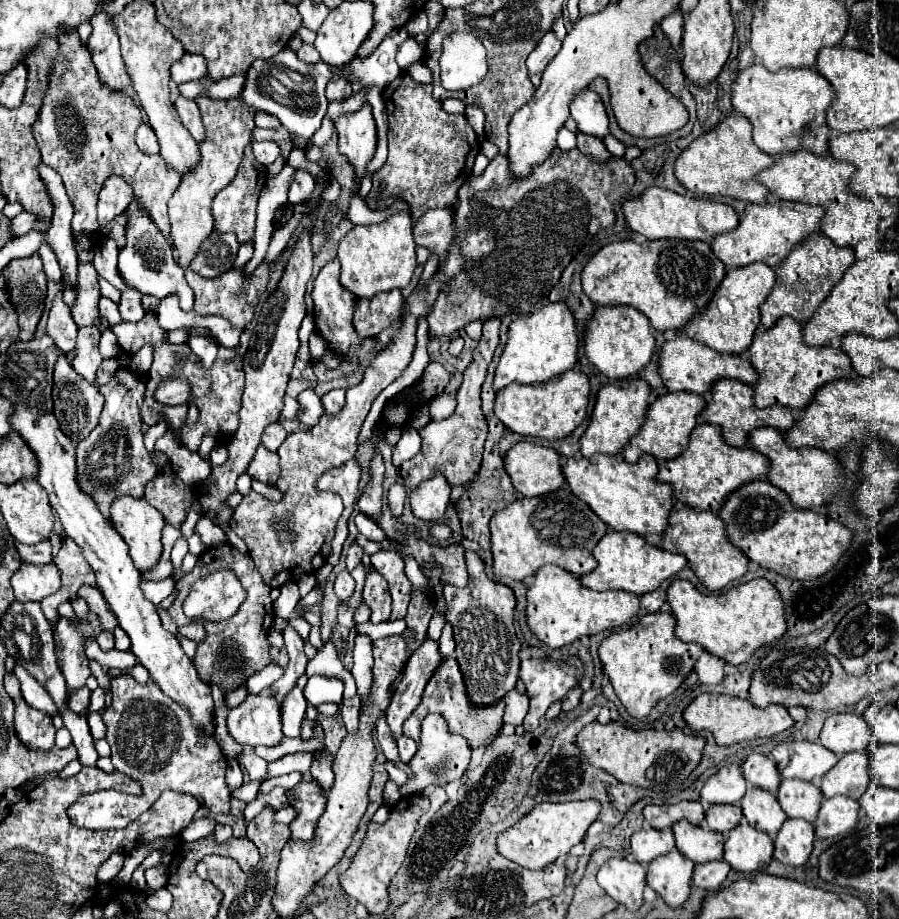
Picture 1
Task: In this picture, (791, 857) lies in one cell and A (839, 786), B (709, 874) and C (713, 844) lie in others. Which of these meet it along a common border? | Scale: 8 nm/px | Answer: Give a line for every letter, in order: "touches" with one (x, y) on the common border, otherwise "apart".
A: apart
B: apart
C: apart

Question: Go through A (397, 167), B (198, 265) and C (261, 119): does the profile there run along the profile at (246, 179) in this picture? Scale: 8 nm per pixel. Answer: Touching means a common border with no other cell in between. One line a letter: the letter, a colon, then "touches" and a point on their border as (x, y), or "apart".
A: apart
B: touches (228, 231)
C: apart

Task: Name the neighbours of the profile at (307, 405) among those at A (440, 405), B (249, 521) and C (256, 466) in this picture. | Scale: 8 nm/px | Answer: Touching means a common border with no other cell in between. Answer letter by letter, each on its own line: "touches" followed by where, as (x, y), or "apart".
A: apart
B: touches (317, 422)
C: apart

